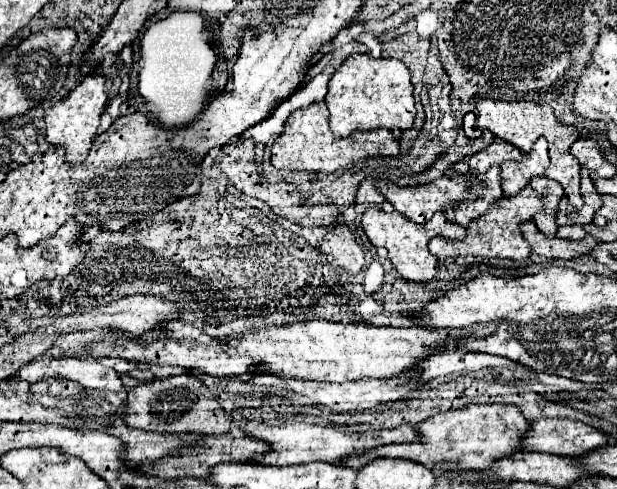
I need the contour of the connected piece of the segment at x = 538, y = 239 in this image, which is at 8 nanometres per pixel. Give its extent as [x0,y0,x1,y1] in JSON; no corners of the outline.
[520,221,596,259]

